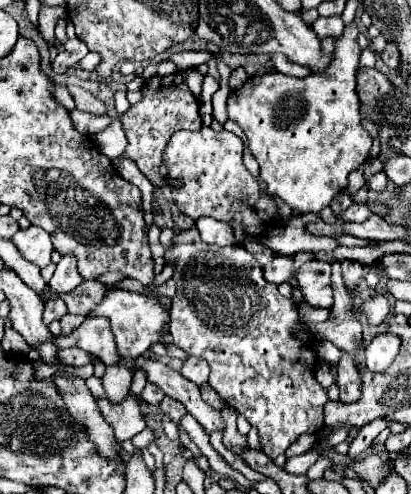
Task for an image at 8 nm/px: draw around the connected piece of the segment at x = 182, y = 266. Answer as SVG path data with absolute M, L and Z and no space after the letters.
M196 226L174 234L170 248L164 254L166 264L174 266L174 284L176 294L170 306L170 334L174 344L186 350L192 356L204 358L210 366L208 384L220 394L220 398L238 410L250 426L258 428L262 452L270 456L270 460L278 458L286 452L290 444L298 440L300 434L318 434L324 430L322 408L330 400L328 390L318 384L314 368L316 368L316 352L312 340L302 340L294 332L294 326L300 324L298 306L284 298L278 292L276 284L270 284L264 278L262 268L254 262L254 256L234 244L234 246L212 246L200 240Z

